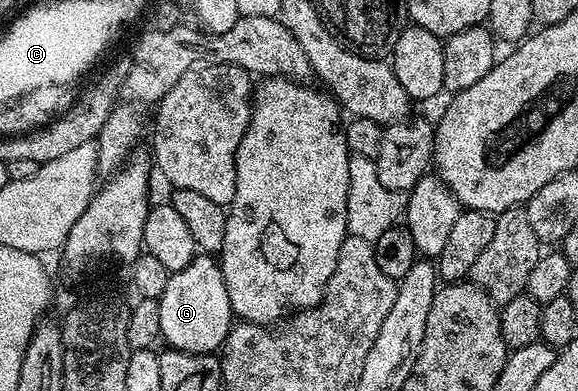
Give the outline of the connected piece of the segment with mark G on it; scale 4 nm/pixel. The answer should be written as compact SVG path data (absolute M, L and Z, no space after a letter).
M197 255L181 271L170 274L165 283L165 291L160 295L159 310L161 311L161 338L170 348L189 353L218 354L227 341L233 324L231 300L225 287L222 264L214 256Z

